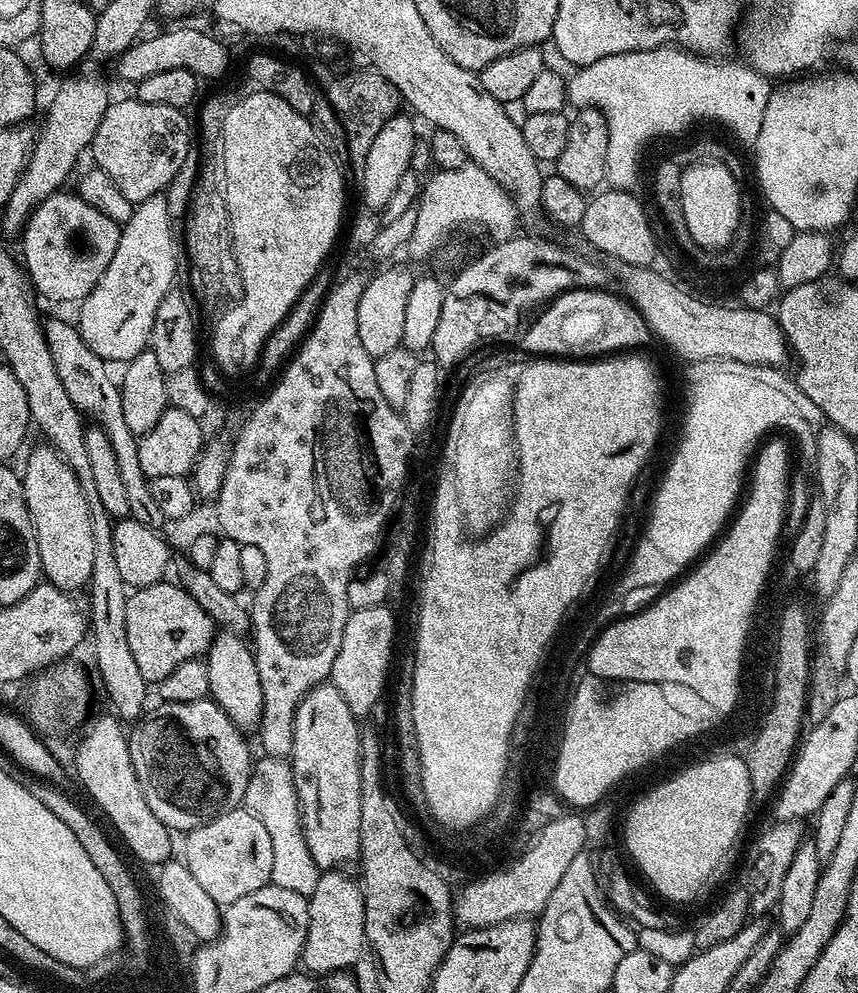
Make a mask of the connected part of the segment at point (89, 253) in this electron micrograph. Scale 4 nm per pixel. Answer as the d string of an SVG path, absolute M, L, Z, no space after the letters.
M68 190L55 192L40 203L22 229L22 264L35 291L48 300L83 301L102 278L114 250L118 250L121 225L106 218L103 210L90 206Z

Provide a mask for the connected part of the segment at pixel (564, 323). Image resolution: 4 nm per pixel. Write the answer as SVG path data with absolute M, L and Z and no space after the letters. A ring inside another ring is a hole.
M572 289L564 292L538 314L541 315L533 322L522 340L523 348L532 353L529 355L548 358L596 358L639 349L636 347L651 341L648 324L635 307L618 294L617 296L605 289Z

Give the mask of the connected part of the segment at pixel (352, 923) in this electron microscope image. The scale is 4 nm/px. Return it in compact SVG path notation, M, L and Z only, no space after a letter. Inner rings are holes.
M328 870L321 875L308 901L308 933L304 943L302 964L309 973L327 974L351 969L366 952L364 938L364 894L356 884L340 870Z

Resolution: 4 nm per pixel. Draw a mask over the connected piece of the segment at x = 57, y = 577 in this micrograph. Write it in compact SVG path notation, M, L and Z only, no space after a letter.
M43 446L44 448L36 448L28 456L28 465L22 468L22 479L24 481L24 497L26 498L26 506L30 510L30 518L32 525L36 531L38 538L38 558L40 559L40 570L43 579L47 583L52 584L56 588L60 588L63 592L69 594L79 593L79 588L82 589L89 583L91 578L91 571L94 565L94 534L91 532L91 518L90 510L87 509L86 494L82 494L82 486L78 482L78 478L74 474L74 470L70 470L70 466L64 459L62 459L56 452L56 449L51 446Z

